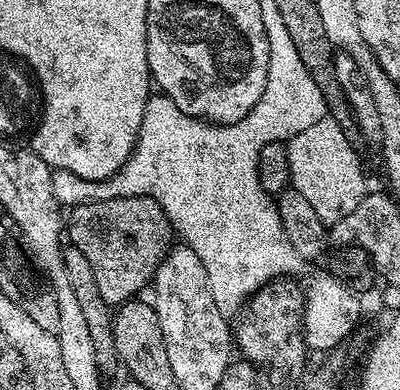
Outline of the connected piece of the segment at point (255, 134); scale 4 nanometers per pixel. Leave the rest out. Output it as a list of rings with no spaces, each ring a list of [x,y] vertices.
[[[274,18],[269,21],[268,32],[270,65],[266,75],[266,89],[243,120],[234,124],[212,124],[205,120],[196,120],[180,111],[176,102],[172,102],[164,94],[154,94],[146,103],[134,152],[116,175],[109,176],[106,180],[85,180],[72,174],[72,170],[59,168],[53,169],[51,174],[52,189],[58,203],[70,210],[77,208],[79,204],[133,196],[147,196],[160,202],[175,233],[181,239],[183,236],[186,239],[183,241],[197,254],[200,262],[204,262],[208,286],[212,290],[212,302],[216,302],[216,310],[220,310],[220,314],[227,318],[237,317],[250,297],[271,280],[298,274],[294,272],[302,268],[303,257],[299,249],[292,243],[289,235],[284,234],[283,213],[279,209],[277,212],[270,205],[270,196],[262,189],[262,180],[258,177],[258,151],[273,140],[285,141],[298,132],[303,132],[308,126],[323,119],[328,112],[316,82],[312,82],[304,62],[300,62],[300,54],[296,54],[296,46],[292,46],[292,38],[288,38],[288,30],[284,30],[282,23]]]

